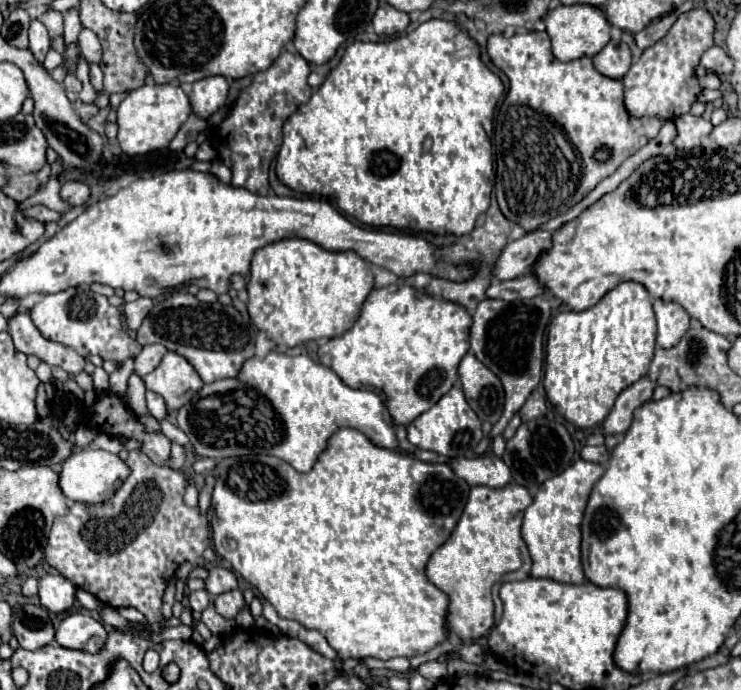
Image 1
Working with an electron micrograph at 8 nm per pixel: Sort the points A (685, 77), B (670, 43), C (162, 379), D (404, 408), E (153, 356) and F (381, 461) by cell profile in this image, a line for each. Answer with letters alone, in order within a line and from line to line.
A B
C
D
E
F

